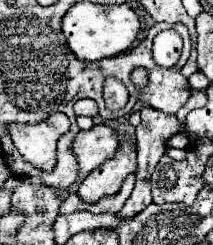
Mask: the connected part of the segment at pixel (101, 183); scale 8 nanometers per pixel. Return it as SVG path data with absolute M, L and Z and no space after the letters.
M123 141L123 145L117 149L117 155L113 159L107 159L103 165L93 169L83 183L79 185L77 195L81 199L93 203L99 201L105 195L113 195L119 191L121 181L137 169L137 149L135 143Z

